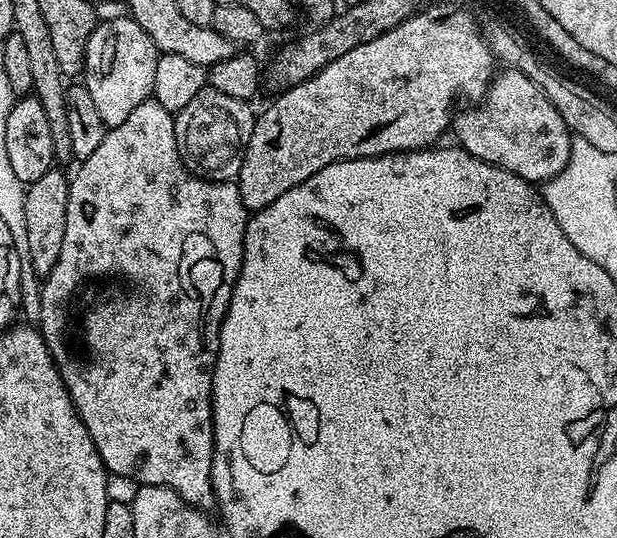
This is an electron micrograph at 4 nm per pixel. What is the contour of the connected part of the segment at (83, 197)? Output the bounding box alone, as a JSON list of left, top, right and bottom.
[37,99,248,511]

